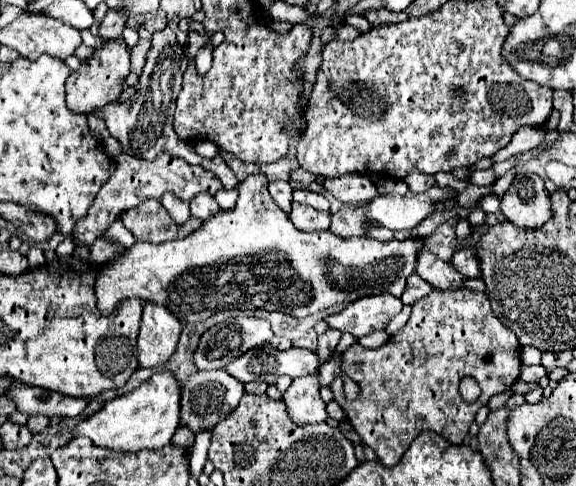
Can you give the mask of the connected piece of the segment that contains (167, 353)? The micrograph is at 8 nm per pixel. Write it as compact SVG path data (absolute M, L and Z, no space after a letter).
M145 303L141 331L137 339L139 365L141 367L161 367L173 355L181 335L179 319L163 305Z

